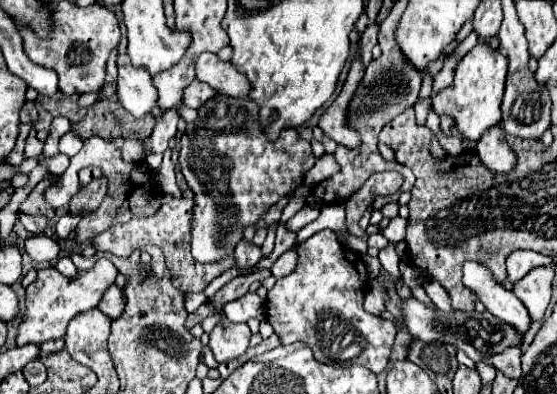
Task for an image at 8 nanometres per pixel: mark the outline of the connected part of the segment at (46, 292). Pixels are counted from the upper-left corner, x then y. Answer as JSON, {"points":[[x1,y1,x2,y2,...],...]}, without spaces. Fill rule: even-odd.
{"points":[[96,261,90,271,82,271,76,279,68,279,58,275,56,269,40,269,36,281,26,287,26,313,22,323,18,325,16,345,28,343,44,343,48,339,60,339,66,333,70,319,82,311,94,309,102,297,102,293,114,283,118,271,110,261]]}

